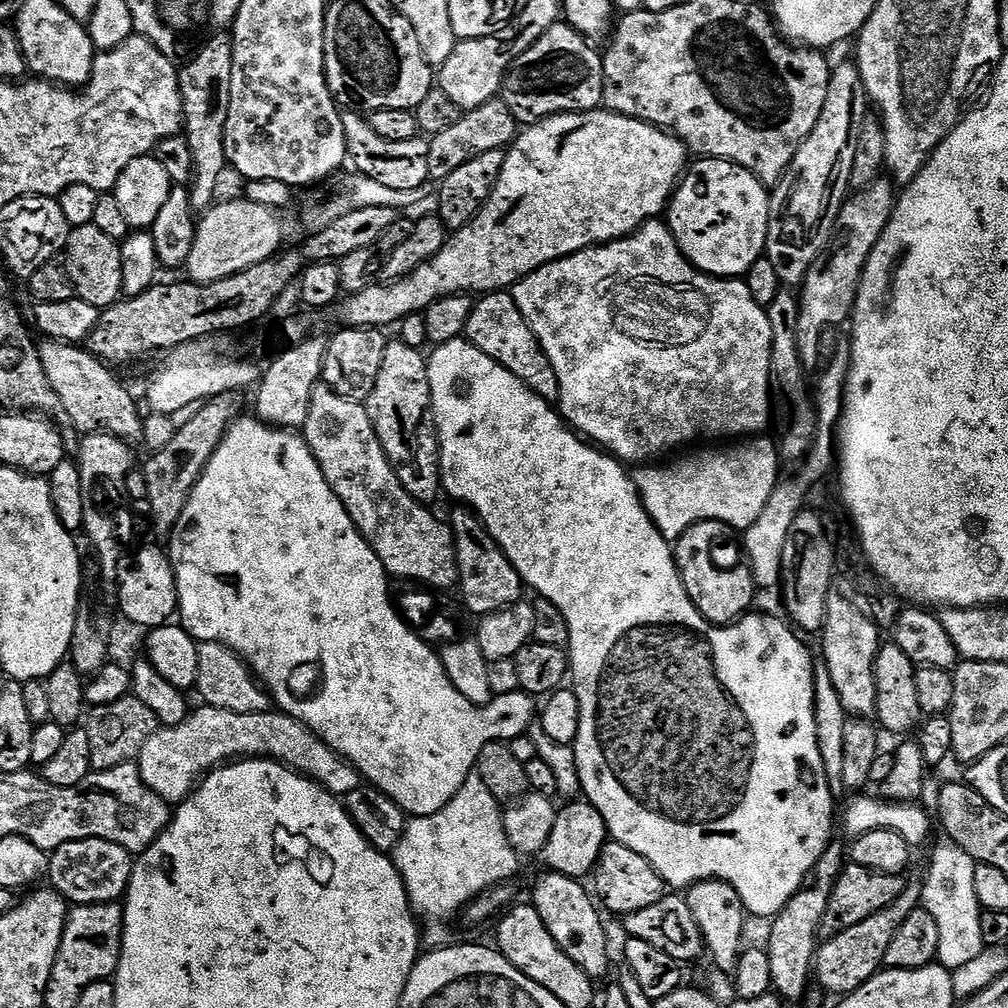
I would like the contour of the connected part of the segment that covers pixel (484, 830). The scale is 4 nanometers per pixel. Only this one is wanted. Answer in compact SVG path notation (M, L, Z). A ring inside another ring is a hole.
M479 774L468 776L458 794L454 794L454 798L450 798L450 802L442 806L442 810L429 816L411 817L405 823L402 838L391 857L404 883L408 903L421 921L450 919L460 907L461 911L489 888L508 882L516 872L516 860L518 861L518 854L512 849L504 833L501 805L494 794L486 790Z

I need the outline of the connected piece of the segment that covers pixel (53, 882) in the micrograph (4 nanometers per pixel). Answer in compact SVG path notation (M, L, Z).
M102 838L71 840L49 855L46 880L69 905L115 904L128 891L133 863L133 853L114 842Z

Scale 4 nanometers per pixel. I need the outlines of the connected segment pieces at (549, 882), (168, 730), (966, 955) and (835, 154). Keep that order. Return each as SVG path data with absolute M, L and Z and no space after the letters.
M544 870L541 873L532 888L530 904L540 915L542 922L546 922L546 930L550 930L550 938L558 942L560 949L583 970L585 976L597 978L596 976L606 975L608 936L604 933L603 922L600 921L602 912L597 901L590 895L587 887L584 889L580 885L579 879L563 876L560 872L551 870Z
M209 708L189 711L180 724L157 727L146 746L142 746L138 767L142 782L154 794L158 794L169 805L179 805L181 800L191 796L198 781L214 768L241 758L267 758L276 760L302 775L316 780L333 796L343 798L350 790L361 787L362 777L351 762L339 756L333 748L326 746L302 722L279 710L234 714L234 710Z
M949 845L937 848L926 880L921 885L921 905L932 914L938 929L937 963L953 972L984 951L980 929L981 906L974 891L976 862Z
M855 63L840 64L837 68L835 65L831 69L826 102L820 117L812 133L800 143L800 148L788 163L788 169L771 189L764 251L774 270L778 270L781 285L803 284L810 266L820 259L830 243L836 216L850 188L856 153L852 131L858 123L856 91L860 87L860 69Z

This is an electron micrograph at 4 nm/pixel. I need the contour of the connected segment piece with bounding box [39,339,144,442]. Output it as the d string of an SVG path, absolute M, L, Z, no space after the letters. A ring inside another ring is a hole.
M45 339L43 343L39 345L42 370L46 370L46 378L54 386L54 394L58 394L66 414L70 414L77 433L105 432L129 442L143 437L142 412L136 409L136 400L128 393L127 386L105 361L72 342Z

